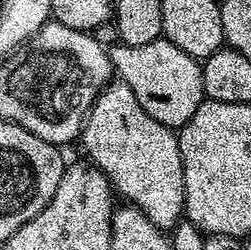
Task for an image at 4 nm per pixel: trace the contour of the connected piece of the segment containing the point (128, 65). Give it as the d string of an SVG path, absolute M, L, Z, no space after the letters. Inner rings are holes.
M159 38L148 42L148 46L128 46L118 42L109 49L110 63L117 73L136 94L136 102L169 128L180 130L196 114L204 99L202 94L202 65L193 56L184 54L180 46L171 40Z

